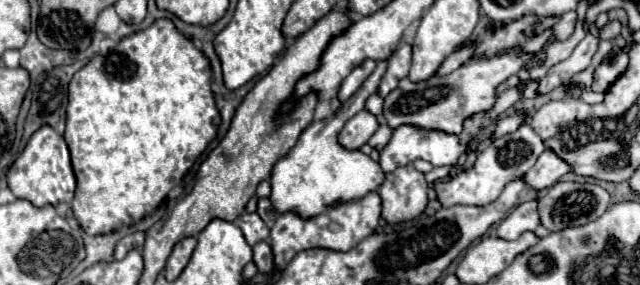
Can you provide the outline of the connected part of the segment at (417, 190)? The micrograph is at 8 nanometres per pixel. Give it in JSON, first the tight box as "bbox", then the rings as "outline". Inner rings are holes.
{"bbox":[377,164,427,224],"outline":[[[411,164],[401,166],[387,174],[385,182],[377,188],[383,200],[381,216],[389,224],[413,220],[423,214],[427,206],[427,180],[423,172],[417,172]]]}

